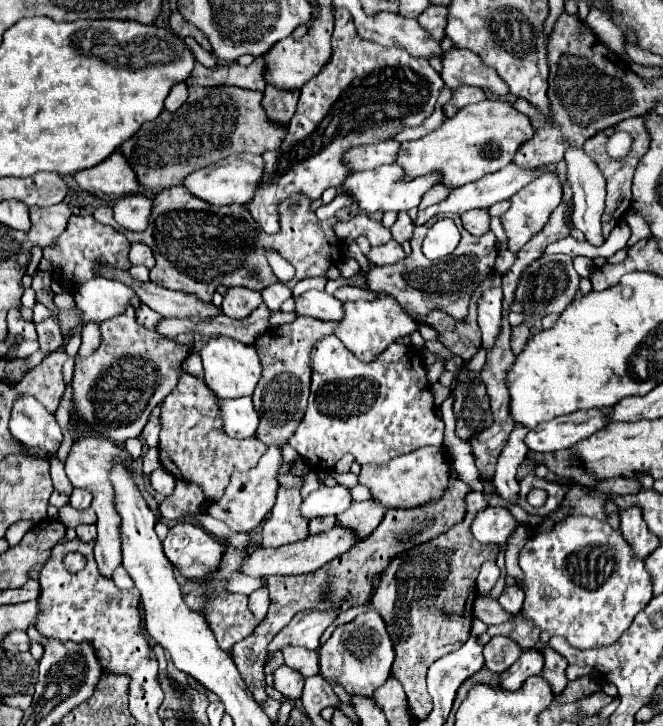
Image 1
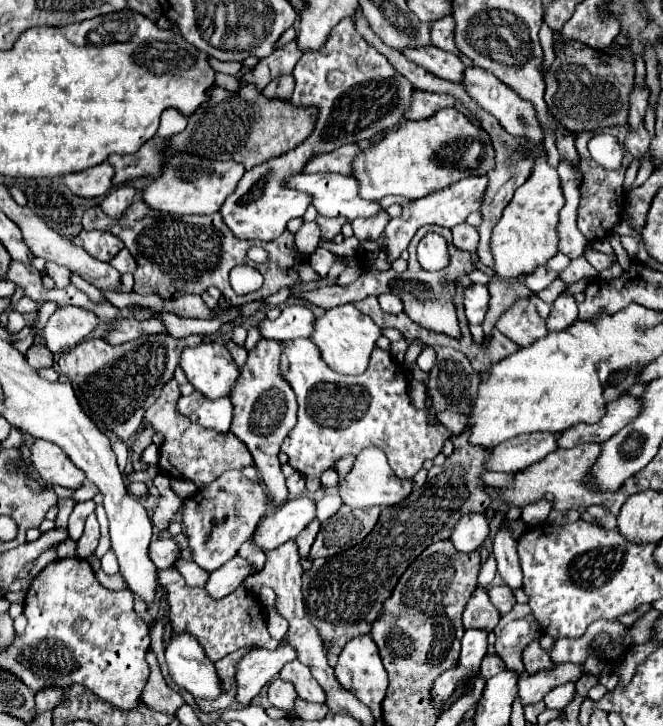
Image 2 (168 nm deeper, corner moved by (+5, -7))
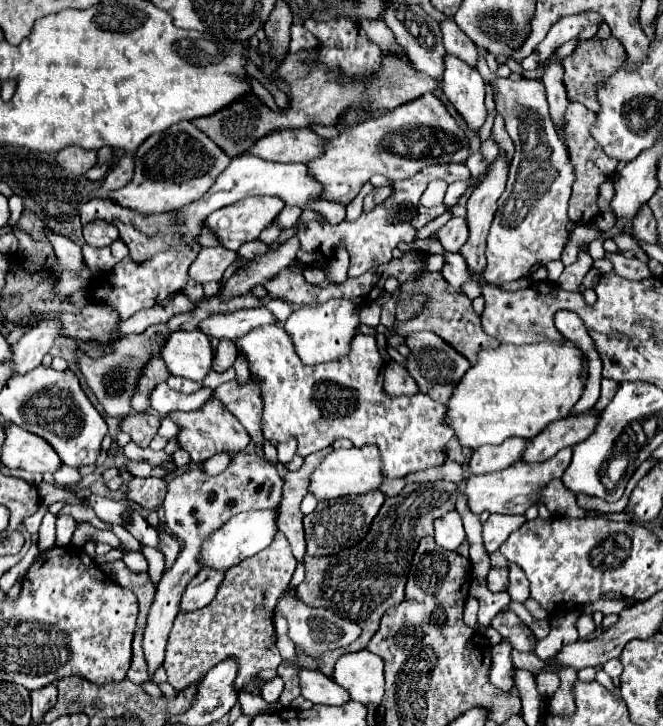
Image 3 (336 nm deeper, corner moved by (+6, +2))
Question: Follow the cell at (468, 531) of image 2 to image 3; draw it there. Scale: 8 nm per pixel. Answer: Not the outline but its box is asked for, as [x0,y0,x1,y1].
[435,512,465,550]

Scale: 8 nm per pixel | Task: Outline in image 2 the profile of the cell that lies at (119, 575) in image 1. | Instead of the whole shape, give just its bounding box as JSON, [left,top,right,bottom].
[102,551,118,575]

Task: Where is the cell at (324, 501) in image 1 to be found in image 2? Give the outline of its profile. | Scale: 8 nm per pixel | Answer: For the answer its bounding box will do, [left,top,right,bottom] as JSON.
[254,497,316,551]

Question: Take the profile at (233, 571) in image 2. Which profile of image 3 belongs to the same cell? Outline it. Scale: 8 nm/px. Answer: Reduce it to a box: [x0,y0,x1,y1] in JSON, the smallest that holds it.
[179,570,223,612]

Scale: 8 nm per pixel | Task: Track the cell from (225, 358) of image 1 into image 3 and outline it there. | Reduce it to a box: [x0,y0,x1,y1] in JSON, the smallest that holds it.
[161,330,213,382]

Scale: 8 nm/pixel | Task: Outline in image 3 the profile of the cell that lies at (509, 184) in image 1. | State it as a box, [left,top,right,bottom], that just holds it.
[295,164,469,278]

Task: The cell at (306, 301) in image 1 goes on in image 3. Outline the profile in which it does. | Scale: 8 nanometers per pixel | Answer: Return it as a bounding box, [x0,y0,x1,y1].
[199,306,277,340]

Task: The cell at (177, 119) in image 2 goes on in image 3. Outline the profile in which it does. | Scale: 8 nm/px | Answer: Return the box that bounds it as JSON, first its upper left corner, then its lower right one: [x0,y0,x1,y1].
[107,122,231,214]

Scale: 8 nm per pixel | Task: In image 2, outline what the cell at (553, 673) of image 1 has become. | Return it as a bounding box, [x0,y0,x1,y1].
[522,641,554,675]

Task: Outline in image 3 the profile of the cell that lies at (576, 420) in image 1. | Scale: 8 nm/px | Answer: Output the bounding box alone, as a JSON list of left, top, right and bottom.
[469,438,521,474]

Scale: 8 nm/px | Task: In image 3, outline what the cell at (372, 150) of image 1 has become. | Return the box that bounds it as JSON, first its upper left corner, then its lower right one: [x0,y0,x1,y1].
[245,128,321,162]

